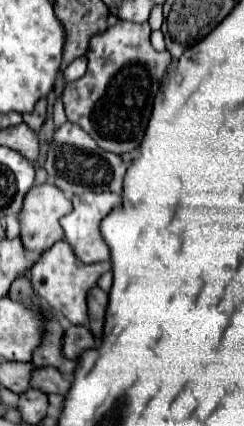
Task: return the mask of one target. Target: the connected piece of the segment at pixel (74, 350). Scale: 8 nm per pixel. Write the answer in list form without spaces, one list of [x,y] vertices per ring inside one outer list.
[[[67,326],[63,336],[63,354],[69,360],[77,360],[87,348],[95,348],[95,340],[87,326]]]

